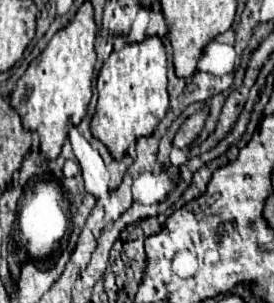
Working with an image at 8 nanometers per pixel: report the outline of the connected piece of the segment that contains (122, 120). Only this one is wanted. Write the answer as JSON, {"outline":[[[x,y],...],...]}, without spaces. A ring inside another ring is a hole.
{"outline":[[[159,37],[115,51],[97,77],[97,109],[91,121],[93,137],[99,139],[115,161],[121,161],[129,145],[139,137],[149,137],[169,109],[167,95],[167,53]]]}

